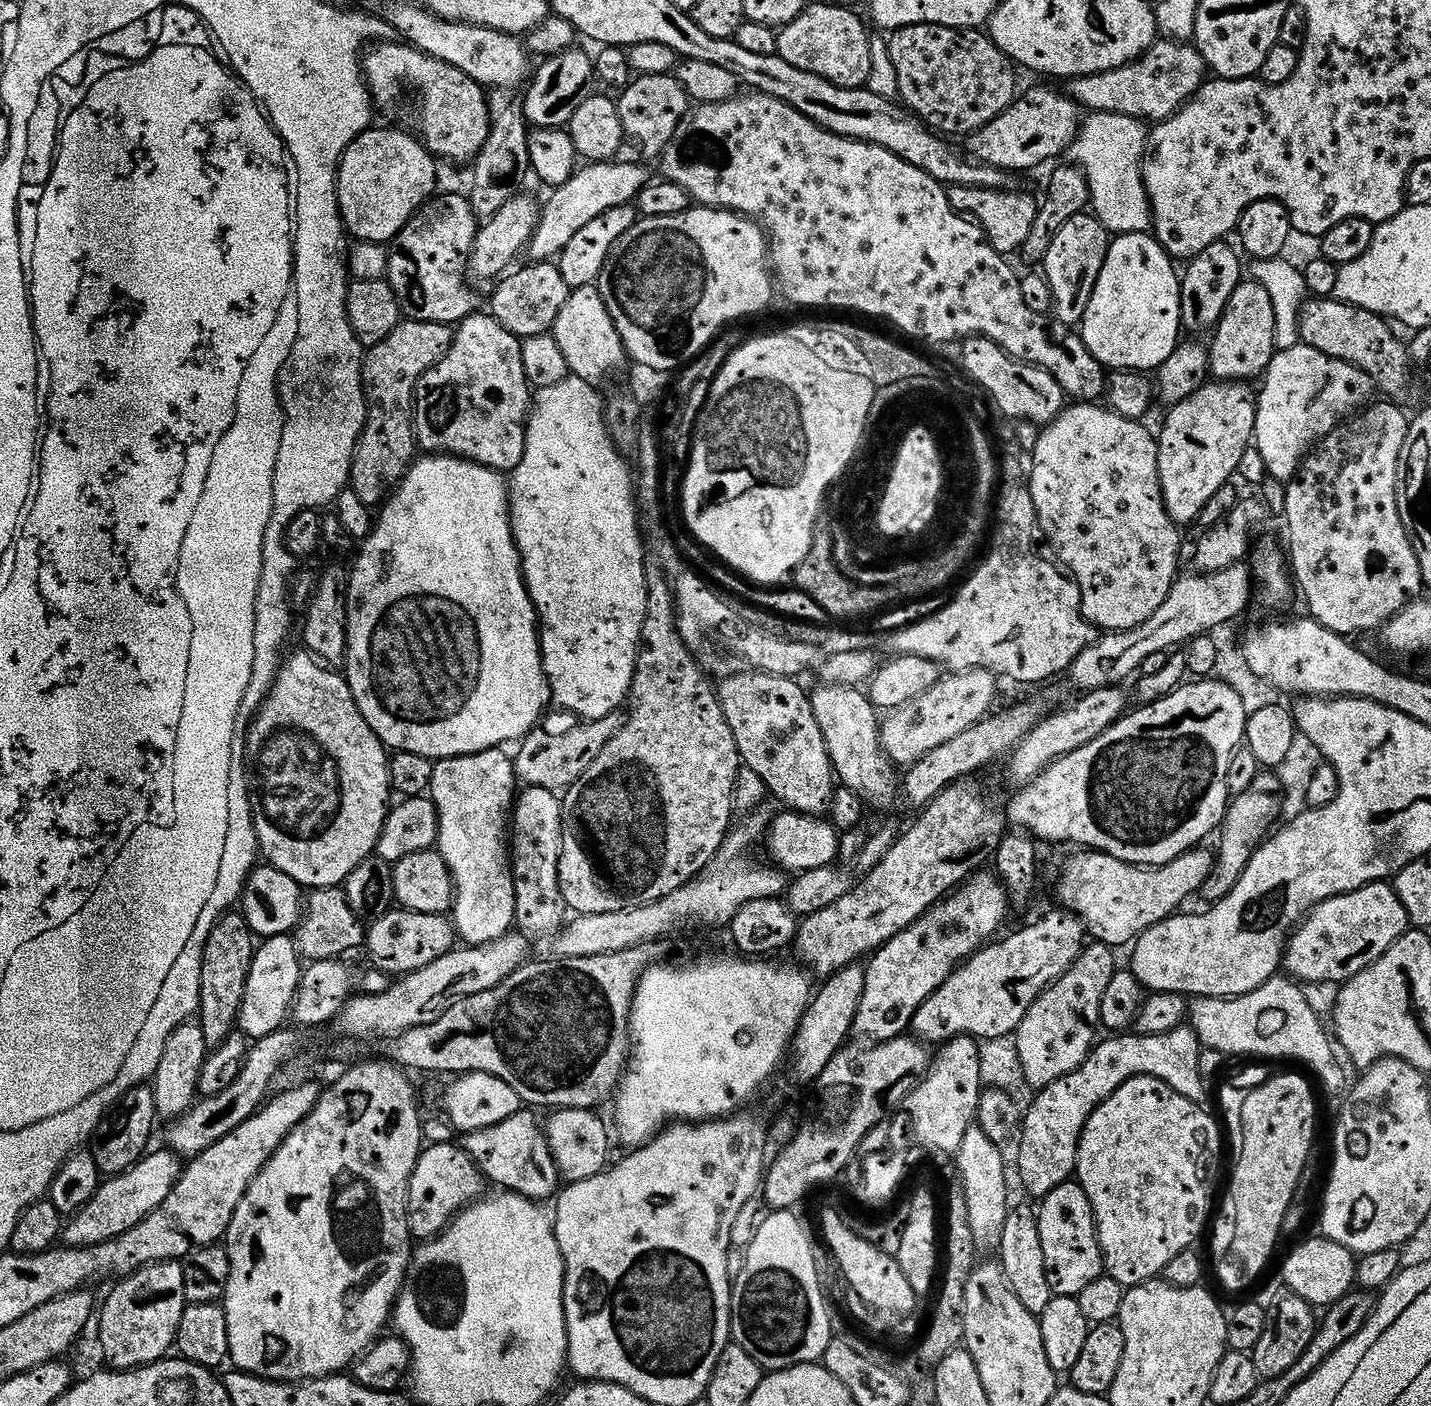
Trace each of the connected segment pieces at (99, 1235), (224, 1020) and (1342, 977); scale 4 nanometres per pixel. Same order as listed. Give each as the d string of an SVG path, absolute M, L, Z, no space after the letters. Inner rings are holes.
M152 1152L148 1157L137 1159L127 1171L105 1179L87 1205L71 1217L71 1222L63 1229L62 1240L70 1248L86 1248L99 1241L107 1241L123 1235L136 1226L149 1212L171 1194L180 1177L182 1160L176 1152Z
M228 912L216 923L204 947L202 970L199 974L200 1011L198 1013L206 1042L210 1048L220 1047L232 1034L240 1004L248 1004L244 982L252 984L248 975L255 956L256 938L243 913Z
M1388 882L1370 884L1345 896L1323 900L1303 920L1304 925L1292 932L1292 940L1286 944L1288 961L1300 976L1325 979L1339 986L1378 962L1410 924L1395 887Z

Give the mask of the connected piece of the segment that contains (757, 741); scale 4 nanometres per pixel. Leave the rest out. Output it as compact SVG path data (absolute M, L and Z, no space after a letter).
M746 672L723 679L718 687L721 707L727 716L727 724L734 734L737 752L743 767L753 772L768 787L774 797L781 796L789 809L805 814L824 814L829 811L834 795L834 769L832 759L822 738L822 730L812 716L812 705L807 691L789 675L762 672Z

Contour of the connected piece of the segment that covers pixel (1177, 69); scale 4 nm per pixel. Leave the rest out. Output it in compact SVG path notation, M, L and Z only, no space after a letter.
M1160 38L1136 61L1107 72L1090 72L1079 77L1074 98L1089 113L1127 114L1144 120L1165 120L1175 116L1199 93L1206 65L1190 44Z

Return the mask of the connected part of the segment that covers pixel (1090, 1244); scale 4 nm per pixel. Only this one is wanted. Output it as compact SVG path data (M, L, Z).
M1069 1182L1043 1197L1041 1204L1044 1205L1040 1208L1040 1216L1035 1217L1035 1222L1042 1238L1042 1258L1046 1258L1046 1274L1050 1278L1052 1295L1077 1297L1104 1272L1104 1257L1100 1255L1100 1242L1096 1239L1096 1226L1088 1197L1080 1189L1079 1183Z

